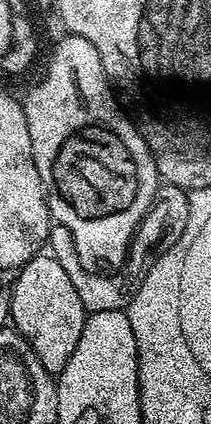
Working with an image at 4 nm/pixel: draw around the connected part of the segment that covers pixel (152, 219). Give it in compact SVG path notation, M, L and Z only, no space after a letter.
M162 184L153 199L152 207L145 212L145 217L142 219L140 227L137 228L132 243L129 244L129 255L125 259L123 272L120 275L102 276L102 274L91 273L83 268L75 251L75 239L66 225L54 224L50 228L47 249L59 263L59 267L63 267L63 271L67 271L67 279L71 279L71 283L75 283L75 291L79 291L79 299L83 299L86 314L128 310L131 299L135 299L141 286L138 279L145 277L157 259L162 257L168 249L175 247L175 243L179 243L179 239L187 227L188 218L189 193L174 185Z

